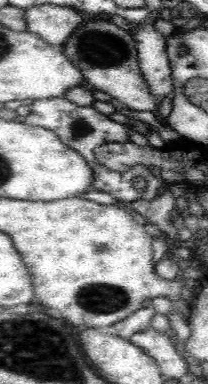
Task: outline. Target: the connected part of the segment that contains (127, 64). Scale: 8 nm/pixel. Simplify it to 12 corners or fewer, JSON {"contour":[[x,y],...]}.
{"contour":[[83,19],[62,45],[90,88],[133,111],[161,99],[135,37]]}

